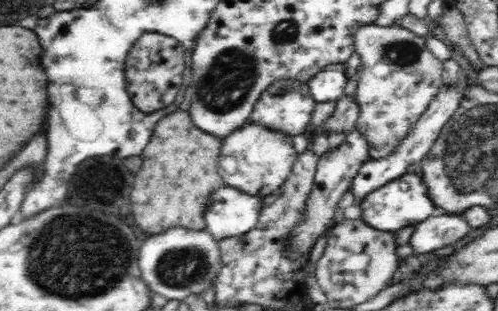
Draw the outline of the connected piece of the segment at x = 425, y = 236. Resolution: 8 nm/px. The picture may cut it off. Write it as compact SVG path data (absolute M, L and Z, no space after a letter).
M447 214L437 215L437 217L427 217L417 225L417 231L411 239L411 245L415 254L431 252L434 249L451 245L465 235L473 231L471 223L463 215Z

